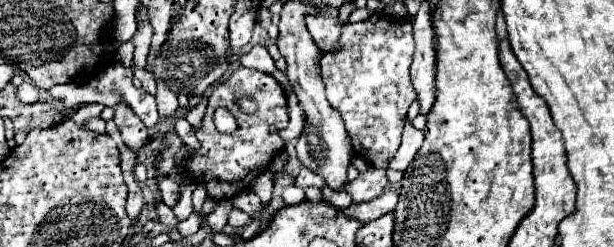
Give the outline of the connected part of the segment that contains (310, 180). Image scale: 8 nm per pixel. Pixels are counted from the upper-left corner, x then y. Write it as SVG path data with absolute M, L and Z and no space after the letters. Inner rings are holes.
M301 169L301 173L295 179L297 187L307 187L307 185L315 185L315 187L323 187L323 179L317 177L317 173L311 173L311 169Z

